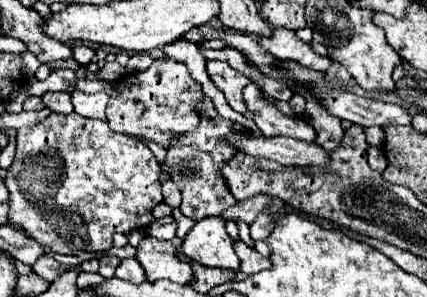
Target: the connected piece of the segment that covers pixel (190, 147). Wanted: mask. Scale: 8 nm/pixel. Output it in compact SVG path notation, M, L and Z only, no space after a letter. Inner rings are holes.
M204 98L198 106L200 126L194 130L194 134L184 134L182 138L174 138L174 146L166 150L166 158L160 164L162 172L170 176L170 180L178 186L182 194L180 212L192 220L202 220L208 216L220 216L226 208L236 204L236 198L226 190L226 180L222 178L222 162L228 162L234 154L240 150L236 146L230 146L226 142L226 134L230 130L250 130L238 122L230 122L228 118L222 118L210 98Z

